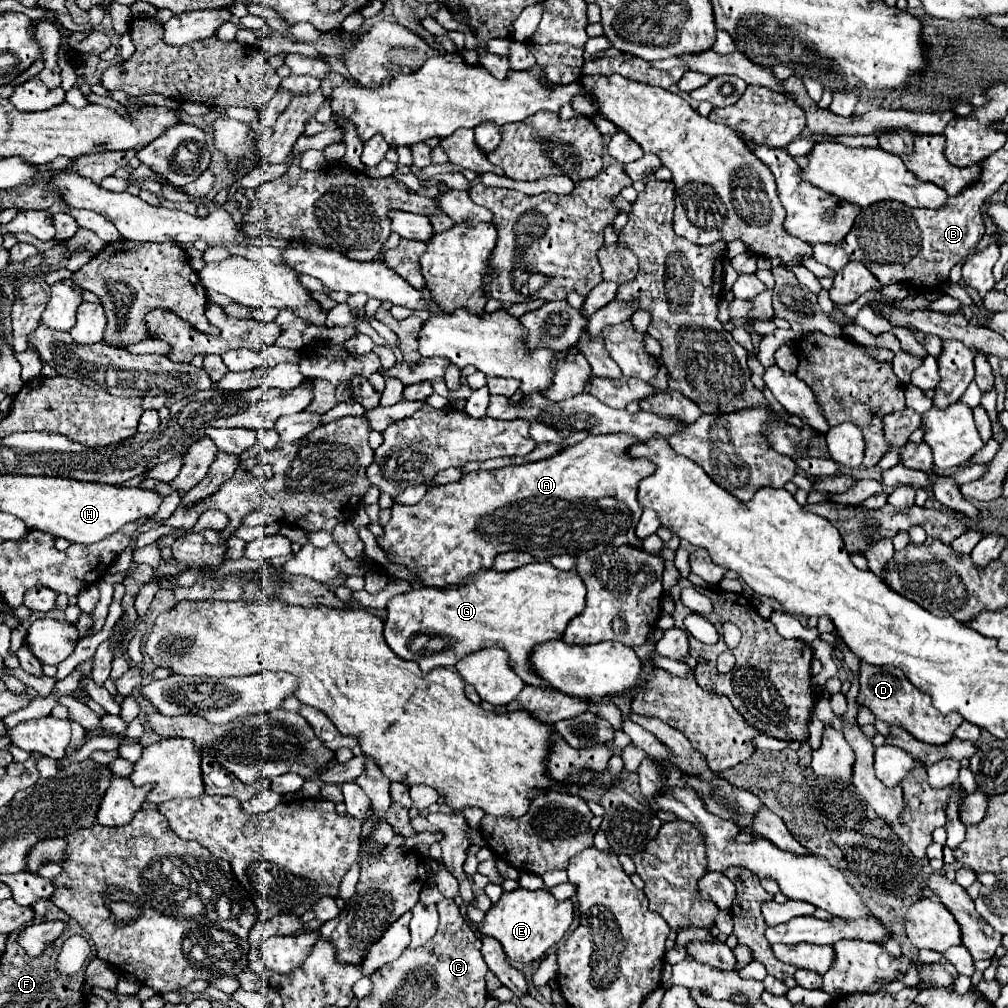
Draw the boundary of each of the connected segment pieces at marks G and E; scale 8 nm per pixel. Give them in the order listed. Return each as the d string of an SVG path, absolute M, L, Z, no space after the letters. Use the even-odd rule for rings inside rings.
M548 561L530 563L522 569L514 569L510 573L498 573L486 569L482 573L474 573L462 585L452 587L420 587L410 589L408 593L396 595L386 605L386 621L384 621L384 639L388 647L406 661L416 661L424 673L434 667L454 667L462 657L486 647L498 647L508 653L510 667L514 673L522 677L526 685L548 687L530 667L528 655L538 643L546 643L552 639L560 639L566 625L572 617L582 613L586 605L586 587L574 571L558 571Z
M518 887L516 891L504 891L496 905L492 905L478 931L486 937L494 937L504 947L508 959L518 963L532 963L542 957L552 945L556 945L562 935L568 931L574 919L572 901L556 901L548 889L528 891Z

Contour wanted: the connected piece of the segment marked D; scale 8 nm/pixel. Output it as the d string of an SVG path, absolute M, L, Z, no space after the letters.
M860 663L860 697L858 703L868 707L876 719L882 719L886 723L896 723L902 729L906 729L912 737L916 737L922 743L928 745L944 745L946 741L952 739L954 729L964 721L962 715L958 713L950 713L950 715L942 715L934 709L930 695L922 693L918 687L910 685L910 681L906 681L906 675L902 673L902 669L894 669L894 665L868 665L868 663Z

